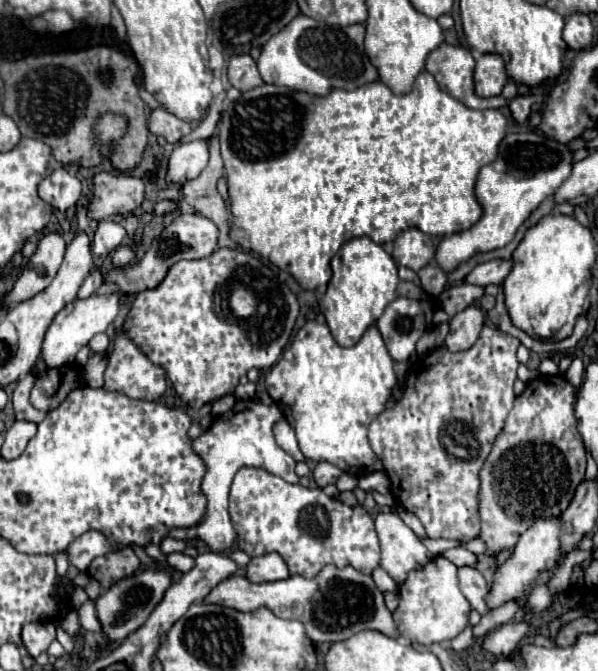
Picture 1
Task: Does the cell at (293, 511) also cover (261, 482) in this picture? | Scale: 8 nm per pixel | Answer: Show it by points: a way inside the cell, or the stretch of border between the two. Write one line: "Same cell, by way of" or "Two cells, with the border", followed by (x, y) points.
Same cell, by way of (275, 495)

